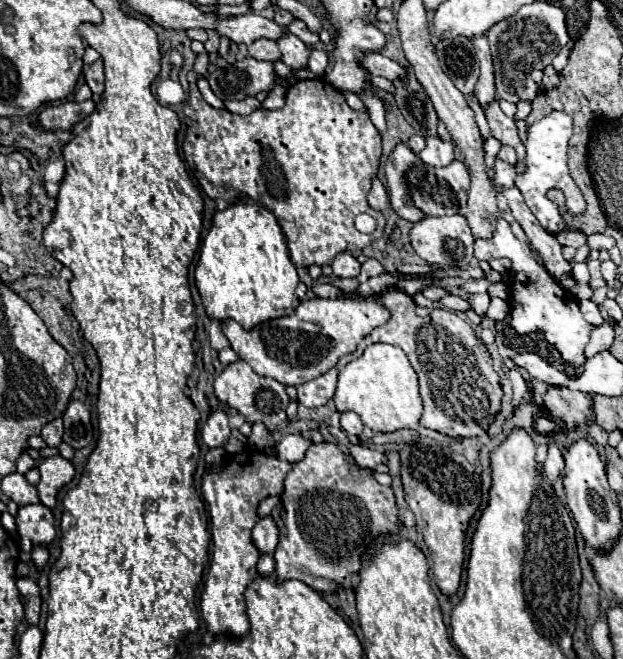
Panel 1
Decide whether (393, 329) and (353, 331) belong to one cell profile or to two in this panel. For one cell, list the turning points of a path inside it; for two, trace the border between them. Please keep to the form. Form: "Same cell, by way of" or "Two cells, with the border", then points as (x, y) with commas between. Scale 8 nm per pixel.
Two cells, with the border (355, 351), (359, 343), (373, 329), (382, 327), (391, 318), (391, 312), (380, 302), (378, 295)

